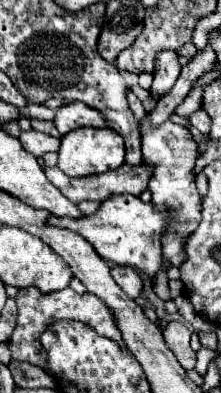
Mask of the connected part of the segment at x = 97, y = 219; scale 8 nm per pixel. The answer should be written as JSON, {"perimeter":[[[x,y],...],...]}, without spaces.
{"perimeter":[[[132,194],[114,196],[114,198],[104,200],[100,204],[100,210],[92,216],[82,216],[82,218],[50,216],[48,222],[54,226],[64,226],[72,232],[78,232],[94,246],[94,250],[104,260],[110,260],[110,262],[120,264],[120,266],[128,264],[128,266],[144,272],[146,276],[150,276],[150,280],[154,280],[154,276],[160,270],[170,268],[170,264],[162,256],[162,242],[160,240],[172,222],[172,214],[168,210],[156,210],[152,202],[146,204],[138,196],[132,196]]]}

